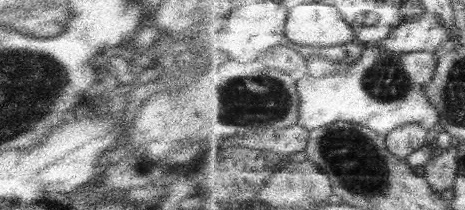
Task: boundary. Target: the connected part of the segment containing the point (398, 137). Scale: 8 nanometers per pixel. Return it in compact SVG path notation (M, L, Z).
M411 123L389 133L386 142L391 152L407 160L411 154L427 146L432 136L433 133L421 123Z

